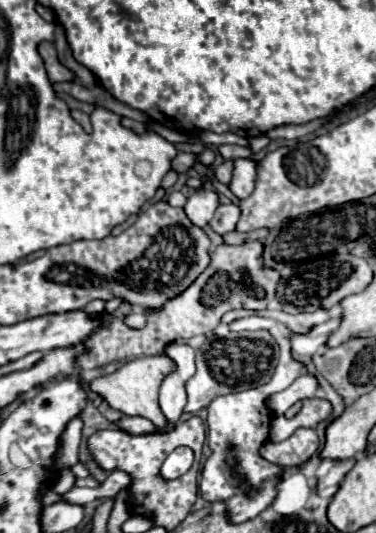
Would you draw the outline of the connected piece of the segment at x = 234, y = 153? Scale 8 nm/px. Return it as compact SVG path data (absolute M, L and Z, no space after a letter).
M221 145L219 153L223 155L223 159L241 159L241 157L251 155L251 151L247 147L239 147L239 145Z

